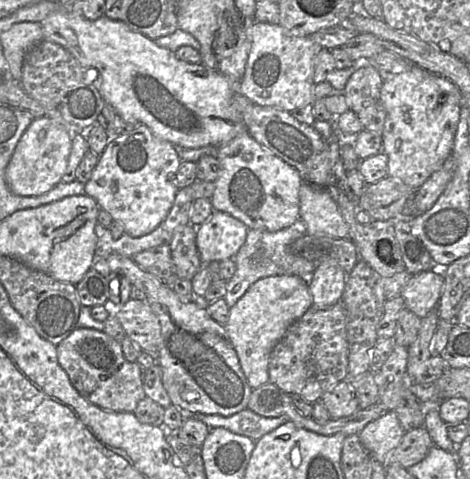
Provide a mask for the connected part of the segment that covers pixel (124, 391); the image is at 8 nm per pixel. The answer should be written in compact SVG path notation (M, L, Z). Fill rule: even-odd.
M76 327L57 345L57 358L72 385L90 401L105 410L134 412L138 402L145 396L143 370L137 361L128 361L121 342L104 331Z

